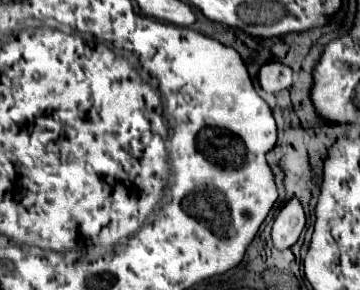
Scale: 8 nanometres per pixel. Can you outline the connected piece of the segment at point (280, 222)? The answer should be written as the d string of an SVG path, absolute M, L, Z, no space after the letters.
M293 196L291 200L285 202L285 206L279 210L279 214L275 216L273 222L273 230L271 230L271 238L275 242L277 248L291 248L301 230L305 226L305 214L303 214L303 206L301 202Z

